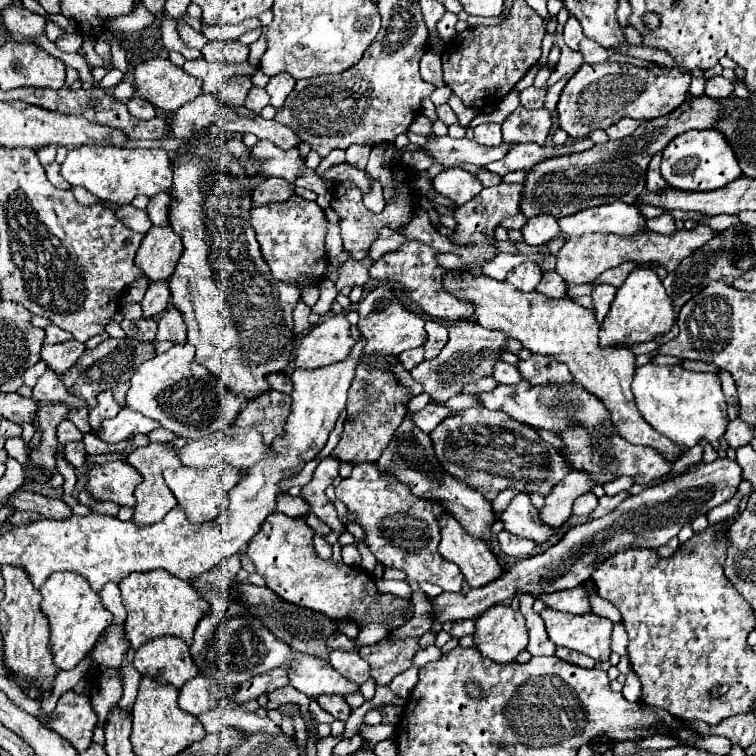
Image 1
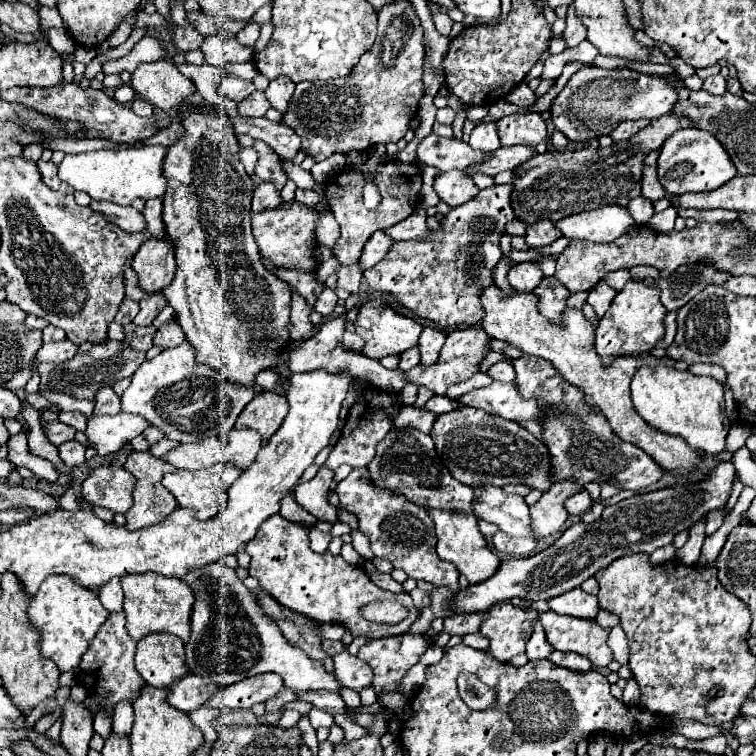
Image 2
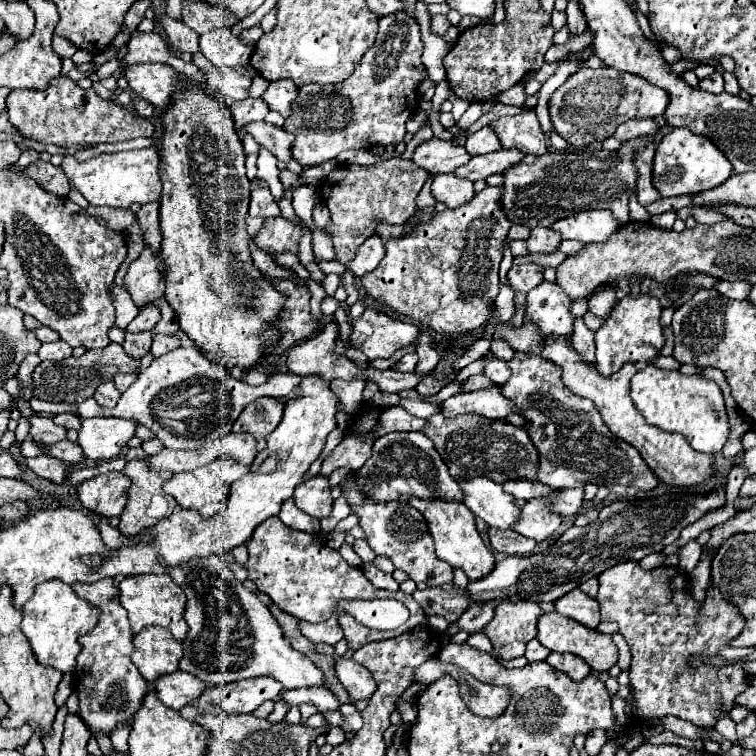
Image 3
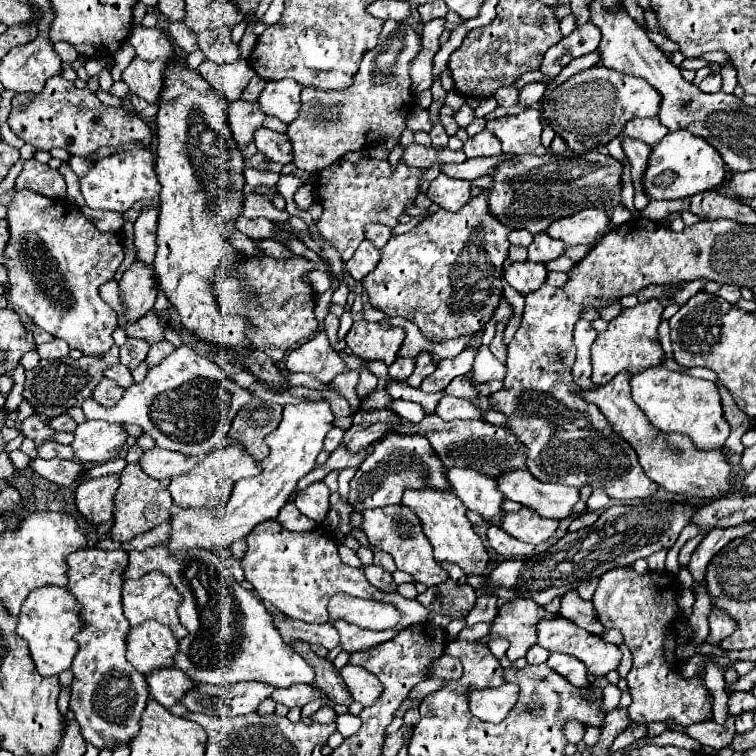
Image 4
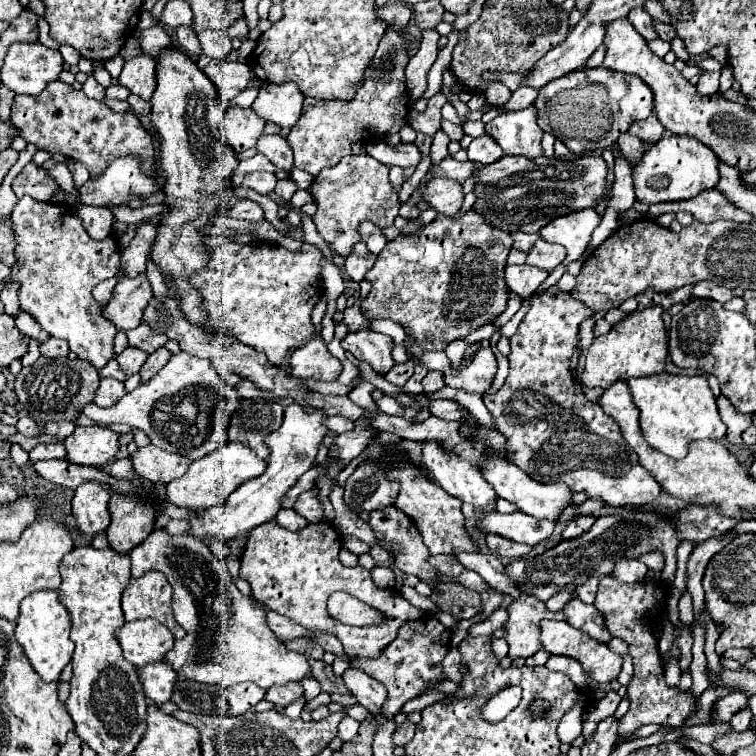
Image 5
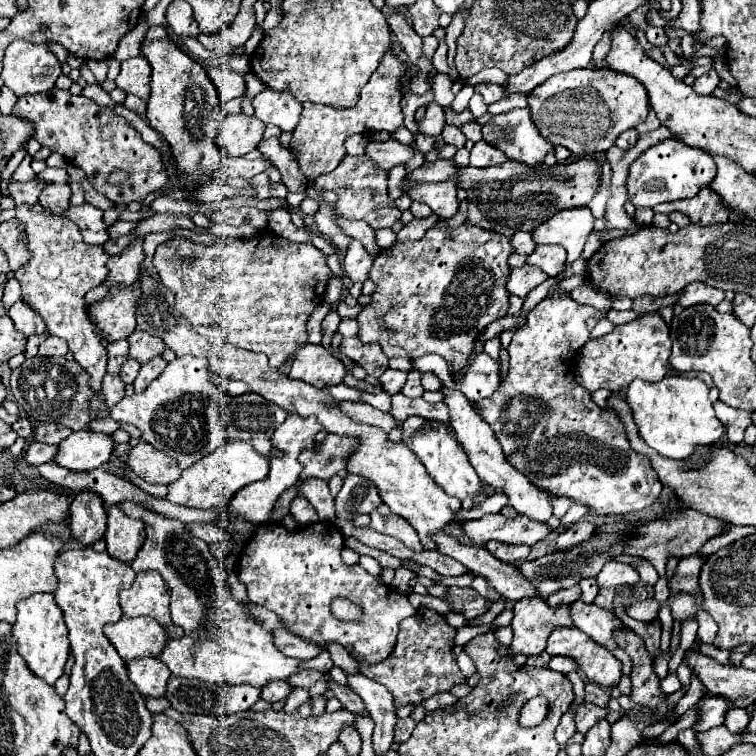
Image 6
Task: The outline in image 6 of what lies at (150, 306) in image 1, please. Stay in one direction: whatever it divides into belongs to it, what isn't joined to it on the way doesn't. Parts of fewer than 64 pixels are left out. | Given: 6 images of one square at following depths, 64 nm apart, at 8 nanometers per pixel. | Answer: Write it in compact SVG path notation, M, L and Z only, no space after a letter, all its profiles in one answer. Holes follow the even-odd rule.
M134 330L132 336L128 338L128 342L130 342L130 352L128 354L132 358L140 360L142 364L146 364L152 356L164 352L164 342L158 340L156 336L150 336L144 330Z

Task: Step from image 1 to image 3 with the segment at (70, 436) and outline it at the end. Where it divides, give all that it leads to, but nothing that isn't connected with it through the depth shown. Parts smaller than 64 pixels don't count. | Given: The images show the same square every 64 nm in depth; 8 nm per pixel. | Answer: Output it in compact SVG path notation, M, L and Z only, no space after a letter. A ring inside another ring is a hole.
M32 416L30 418L30 436L38 442L38 444L54 444L64 440L68 434L68 430L64 430L64 426L56 426L48 416Z

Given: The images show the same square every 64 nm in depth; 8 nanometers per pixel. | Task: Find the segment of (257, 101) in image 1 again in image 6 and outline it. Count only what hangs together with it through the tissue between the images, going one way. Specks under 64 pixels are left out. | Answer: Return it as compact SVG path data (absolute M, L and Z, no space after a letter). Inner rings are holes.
M242 112L228 114L220 128L218 142L226 154L230 156L244 156L246 152L254 150L264 134L264 122L256 116L246 116Z

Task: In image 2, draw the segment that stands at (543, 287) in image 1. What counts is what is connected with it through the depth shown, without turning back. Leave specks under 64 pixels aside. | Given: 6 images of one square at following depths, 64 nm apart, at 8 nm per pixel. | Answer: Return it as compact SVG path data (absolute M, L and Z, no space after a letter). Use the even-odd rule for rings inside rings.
M544 276L534 294L540 296L540 312L548 320L558 322L560 312L564 310L566 298L570 294L568 288L564 288L564 284L560 284L560 280L556 280L556 276Z

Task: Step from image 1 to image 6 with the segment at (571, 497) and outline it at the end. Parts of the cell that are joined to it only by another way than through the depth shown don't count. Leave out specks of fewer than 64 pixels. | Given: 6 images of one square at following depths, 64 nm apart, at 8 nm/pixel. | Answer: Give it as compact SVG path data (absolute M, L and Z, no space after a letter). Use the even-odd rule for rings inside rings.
M488 514L480 520L464 522L464 532L478 544L498 540L504 544L536 544L546 538L552 528L544 522L532 522L528 516L504 518L502 514Z

